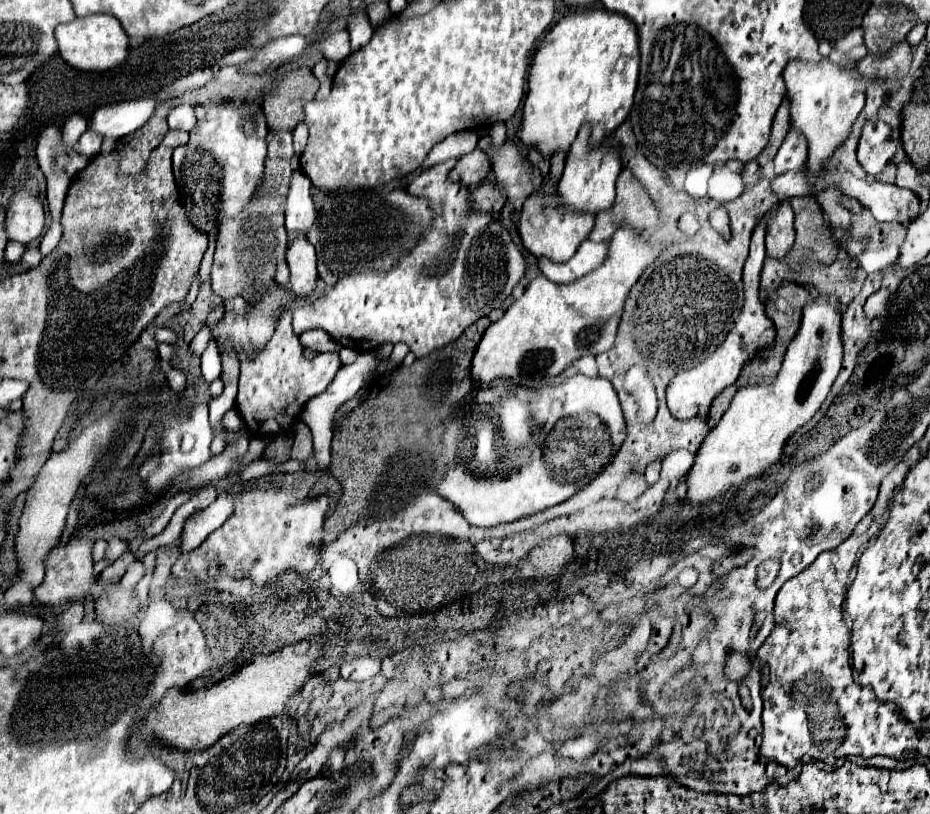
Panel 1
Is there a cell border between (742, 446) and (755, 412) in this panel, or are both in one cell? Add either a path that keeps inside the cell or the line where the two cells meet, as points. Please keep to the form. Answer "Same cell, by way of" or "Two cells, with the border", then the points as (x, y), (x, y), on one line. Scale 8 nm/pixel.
Same cell, by way of (751, 430)

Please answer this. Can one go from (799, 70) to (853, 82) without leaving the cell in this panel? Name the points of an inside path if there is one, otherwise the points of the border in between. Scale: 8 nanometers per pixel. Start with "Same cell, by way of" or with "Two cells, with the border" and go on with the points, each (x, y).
Same cell, by way of (824, 84)

